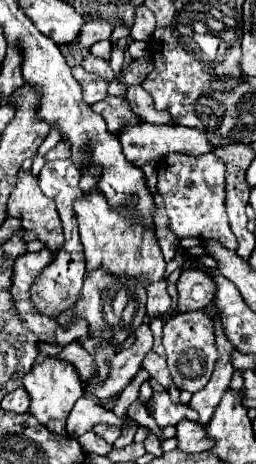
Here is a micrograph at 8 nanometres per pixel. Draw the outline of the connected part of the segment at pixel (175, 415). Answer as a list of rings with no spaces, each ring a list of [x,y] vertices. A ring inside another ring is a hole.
[[[154,392],[154,418],[160,428],[164,426],[176,426],[180,420],[198,420],[198,414],[182,402],[172,402],[168,392]]]

